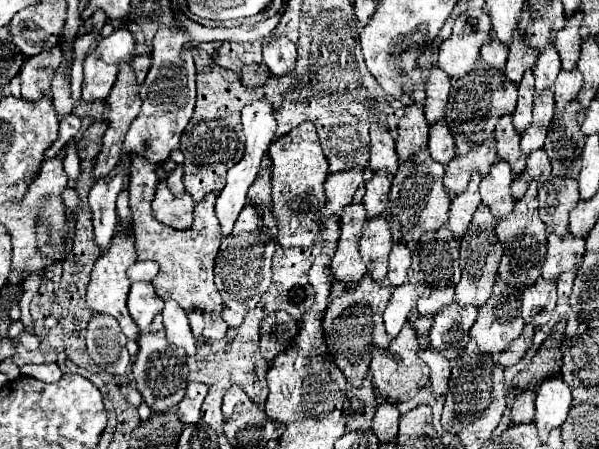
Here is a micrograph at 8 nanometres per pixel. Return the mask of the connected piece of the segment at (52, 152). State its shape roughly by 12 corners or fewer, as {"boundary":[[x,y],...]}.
{"boundary":[[75,113],[61,119],[59,139],[45,151],[55,157],[79,131],[81,119]]}

